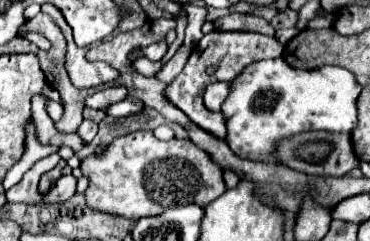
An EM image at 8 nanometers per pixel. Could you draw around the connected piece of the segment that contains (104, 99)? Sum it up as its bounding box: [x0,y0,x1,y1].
[85,87,127,109]

